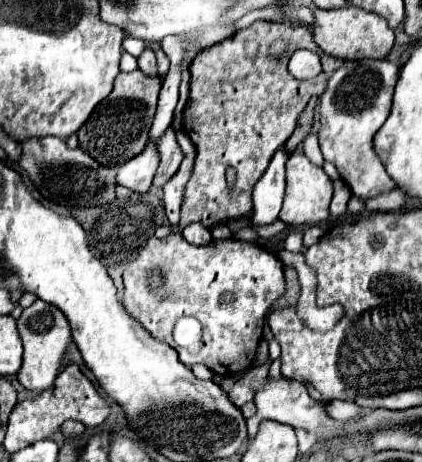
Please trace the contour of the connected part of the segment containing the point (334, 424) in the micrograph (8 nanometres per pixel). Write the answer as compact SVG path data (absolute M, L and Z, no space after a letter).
M268 377L268 381L264 383L264 387L256 393L256 399L254 399L258 411L252 419L248 419L248 439L252 441L254 435L258 433L258 425L262 419L272 419L272 421L278 421L278 423L286 423L286 425L292 425L292 427L302 427L306 431L312 431L316 433L318 437L318 443L322 443L326 439L326 435L332 435L334 431L342 431L342 427L346 427L346 423L342 421L336 421L336 419L330 419L326 415L326 409L322 403L310 399L306 387L294 379L280 379L280 381L274 381Z

